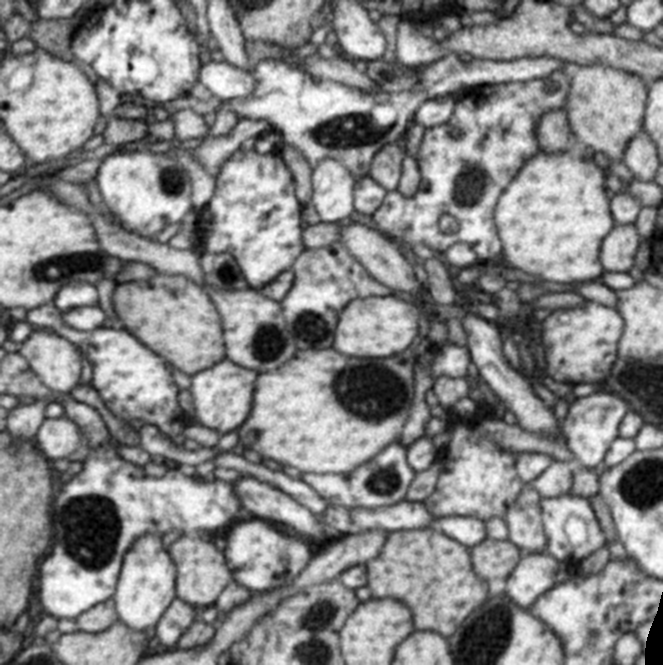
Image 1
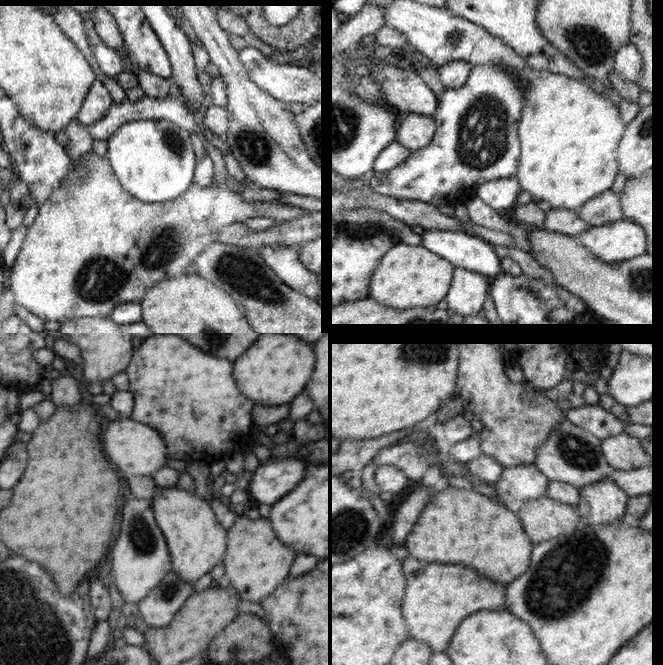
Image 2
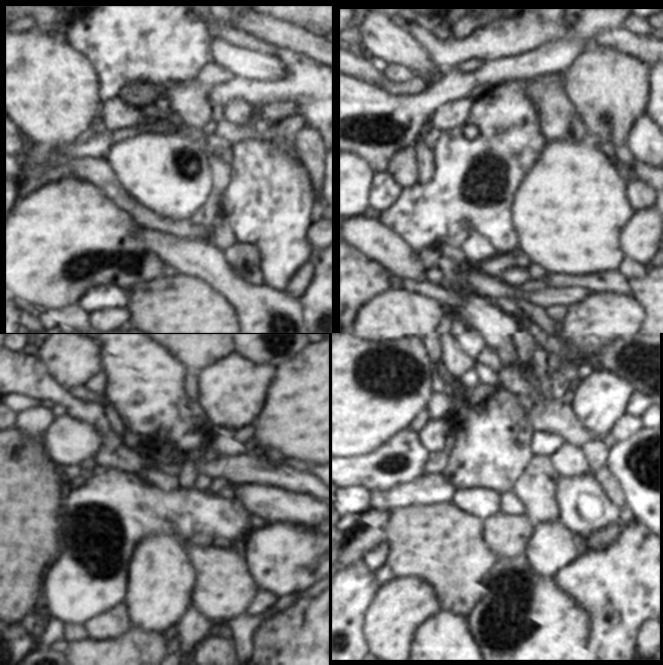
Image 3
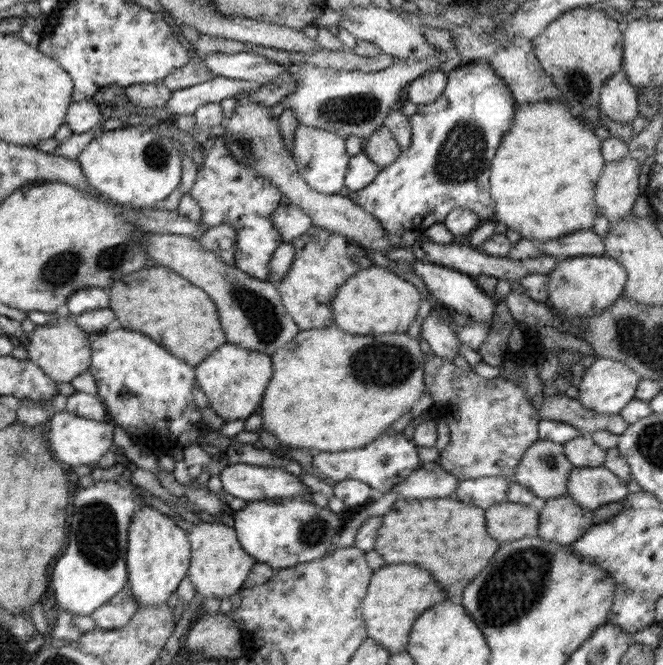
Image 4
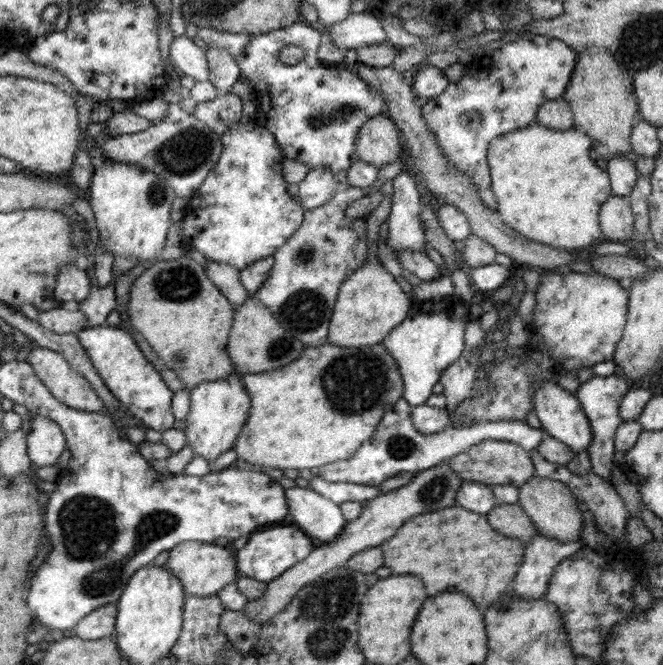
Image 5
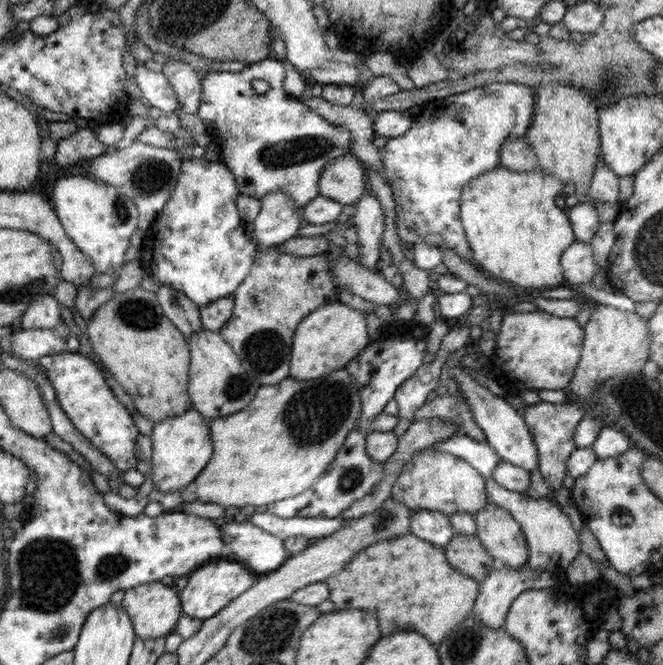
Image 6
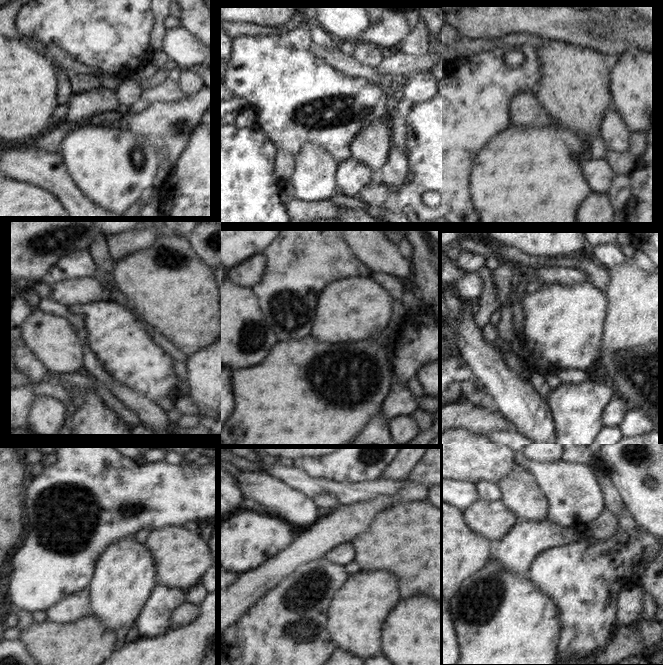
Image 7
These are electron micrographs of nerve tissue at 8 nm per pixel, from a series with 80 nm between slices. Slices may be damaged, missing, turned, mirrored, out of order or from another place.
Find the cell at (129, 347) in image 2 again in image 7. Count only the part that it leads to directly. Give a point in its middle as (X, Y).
(52, 339)

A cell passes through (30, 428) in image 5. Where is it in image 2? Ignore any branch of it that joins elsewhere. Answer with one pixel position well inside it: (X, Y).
(139, 450)

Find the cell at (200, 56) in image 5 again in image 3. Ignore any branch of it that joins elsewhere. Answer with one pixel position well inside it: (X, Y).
(244, 63)

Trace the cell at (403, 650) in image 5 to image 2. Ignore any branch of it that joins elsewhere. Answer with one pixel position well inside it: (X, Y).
(440, 597)

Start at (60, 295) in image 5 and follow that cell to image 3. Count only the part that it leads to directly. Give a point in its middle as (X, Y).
(109, 296)

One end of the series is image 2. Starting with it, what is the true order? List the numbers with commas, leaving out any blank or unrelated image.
2, 4, 3, 1, 7, 6, 5

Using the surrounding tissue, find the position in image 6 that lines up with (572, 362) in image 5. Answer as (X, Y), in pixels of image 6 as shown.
(525, 389)

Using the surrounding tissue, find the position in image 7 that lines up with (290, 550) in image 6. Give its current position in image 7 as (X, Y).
(320, 511)

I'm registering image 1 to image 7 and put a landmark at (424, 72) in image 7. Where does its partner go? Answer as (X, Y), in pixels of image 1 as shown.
(438, 93)

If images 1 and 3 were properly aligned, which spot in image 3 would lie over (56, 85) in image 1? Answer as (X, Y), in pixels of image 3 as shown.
(51, 70)

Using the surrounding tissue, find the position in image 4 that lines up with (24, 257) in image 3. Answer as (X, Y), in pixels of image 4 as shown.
(0, 263)

